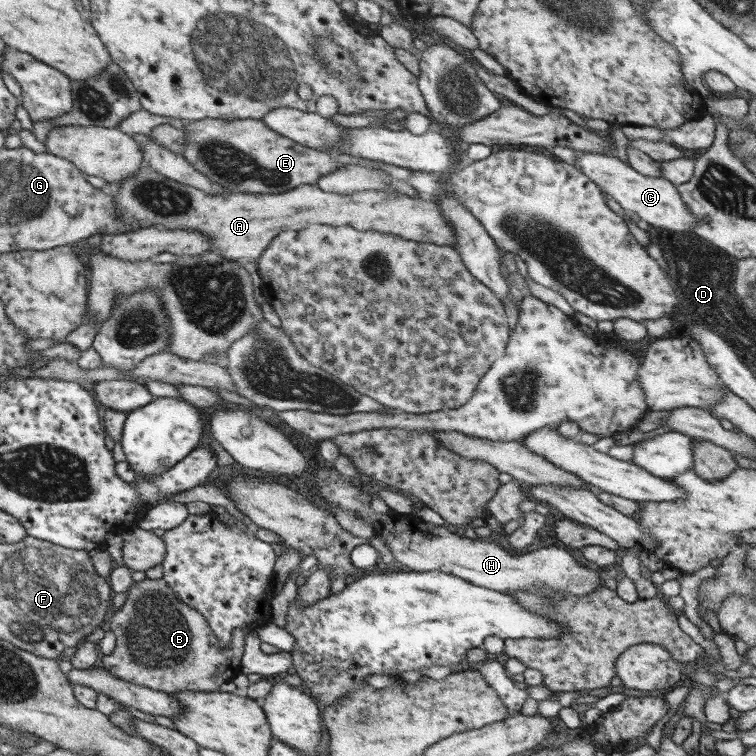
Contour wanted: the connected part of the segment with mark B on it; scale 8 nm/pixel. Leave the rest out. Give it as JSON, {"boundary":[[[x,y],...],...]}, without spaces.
{"boundary":[[[162,578],[134,583],[123,605],[109,618],[115,646],[111,653],[99,656],[97,665],[119,680],[169,694],[179,690],[217,691],[220,684],[231,681],[240,672],[244,649],[241,629],[232,630],[229,647],[221,647],[203,616],[183,604]]]}

